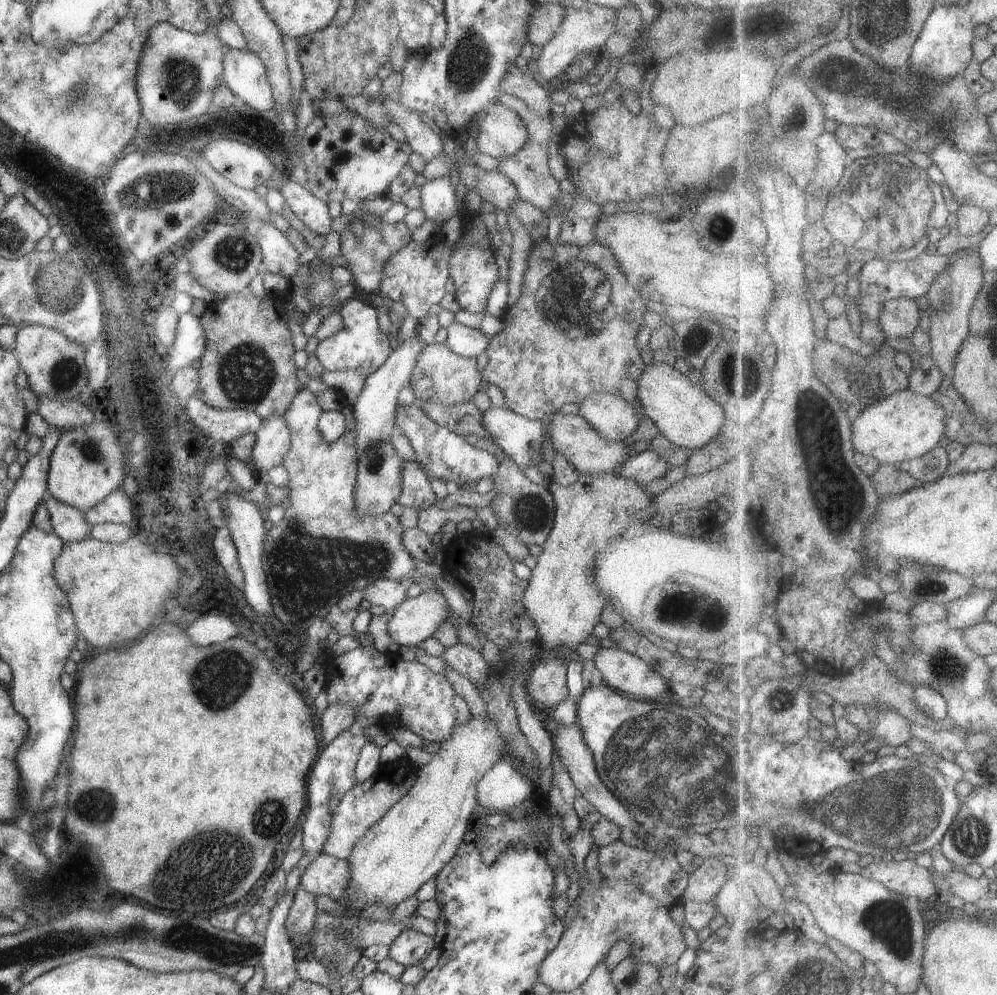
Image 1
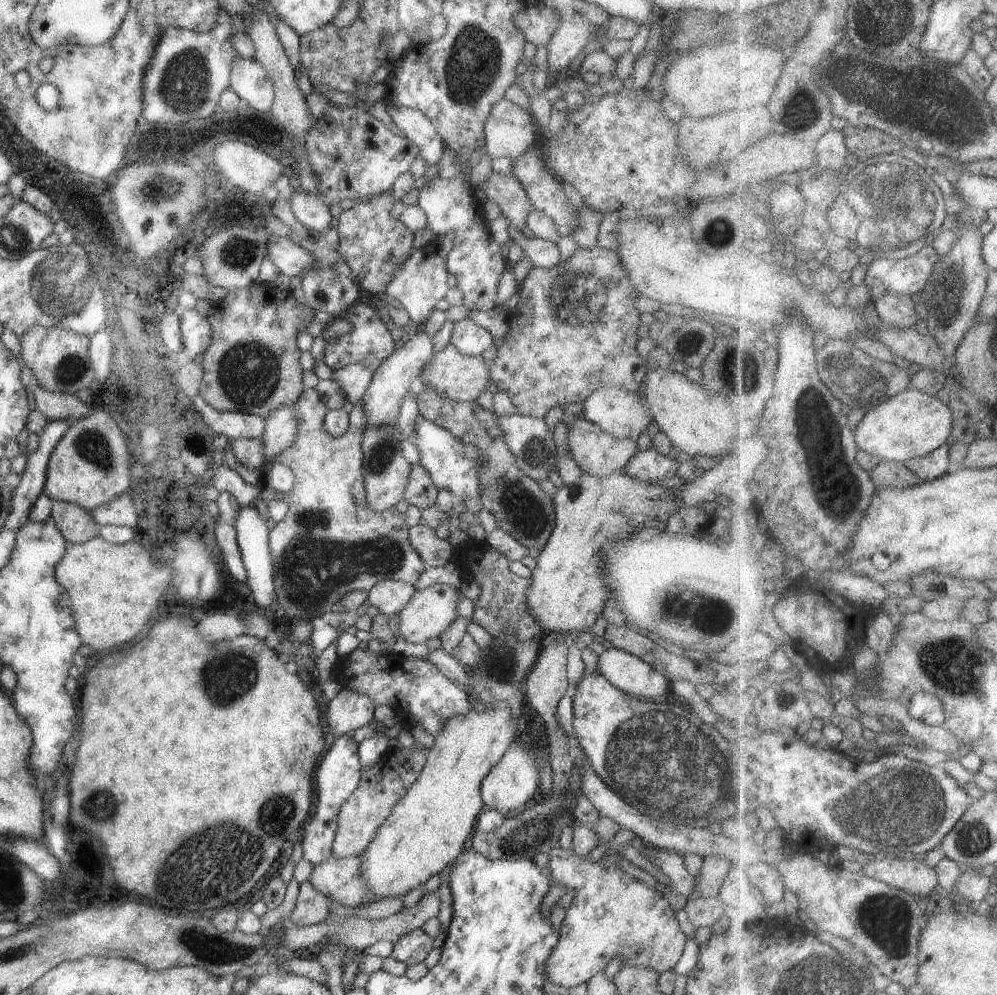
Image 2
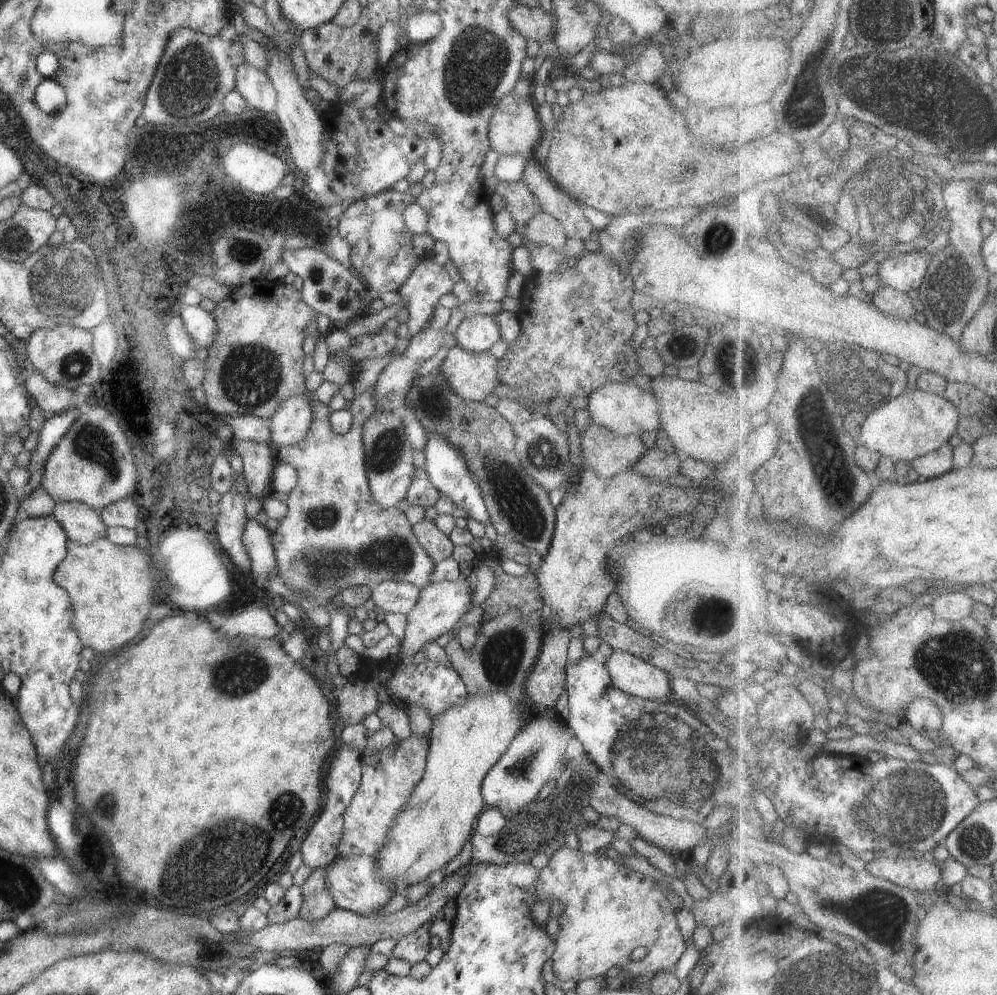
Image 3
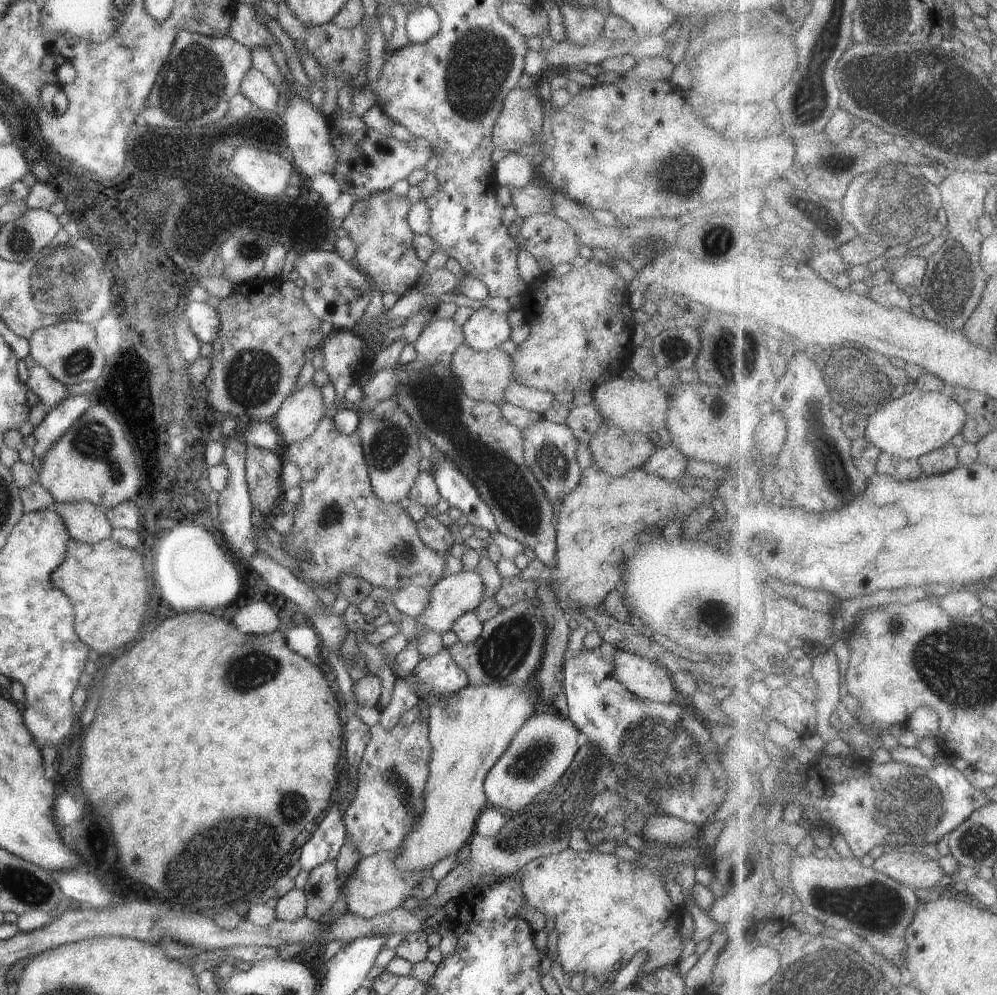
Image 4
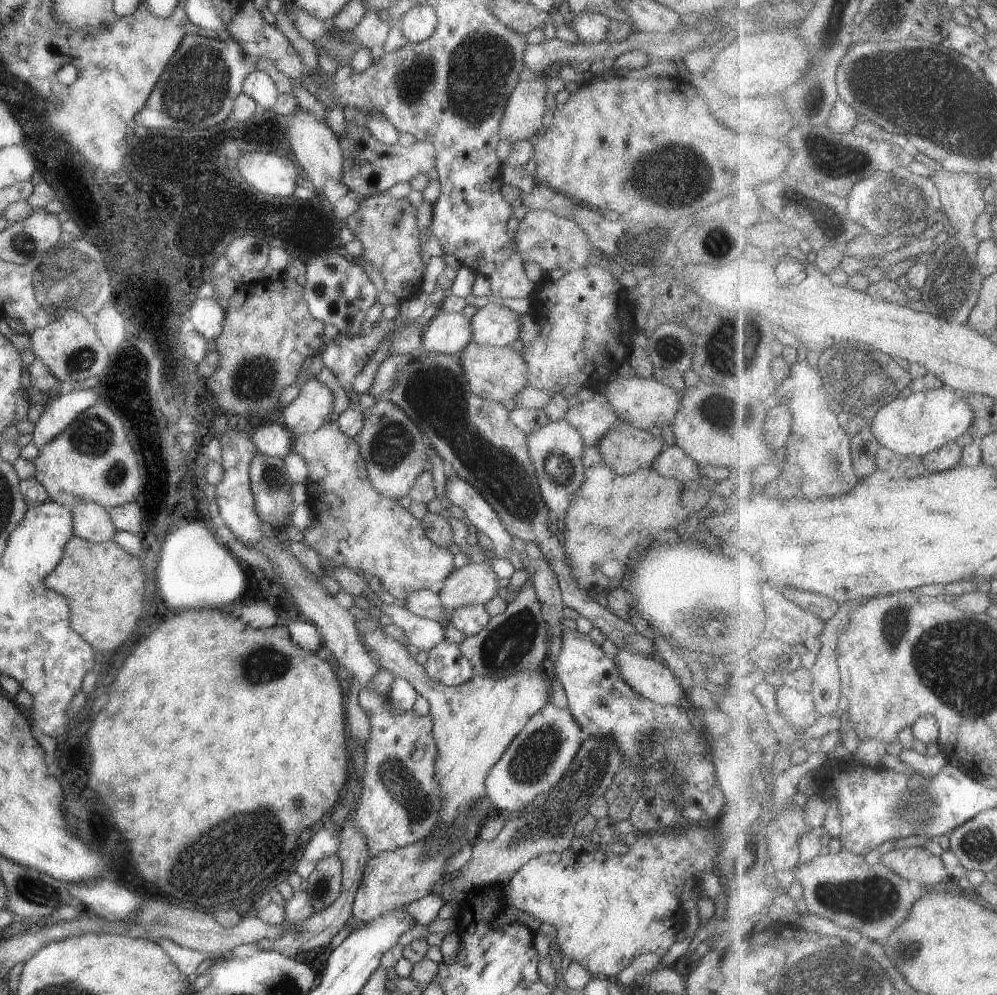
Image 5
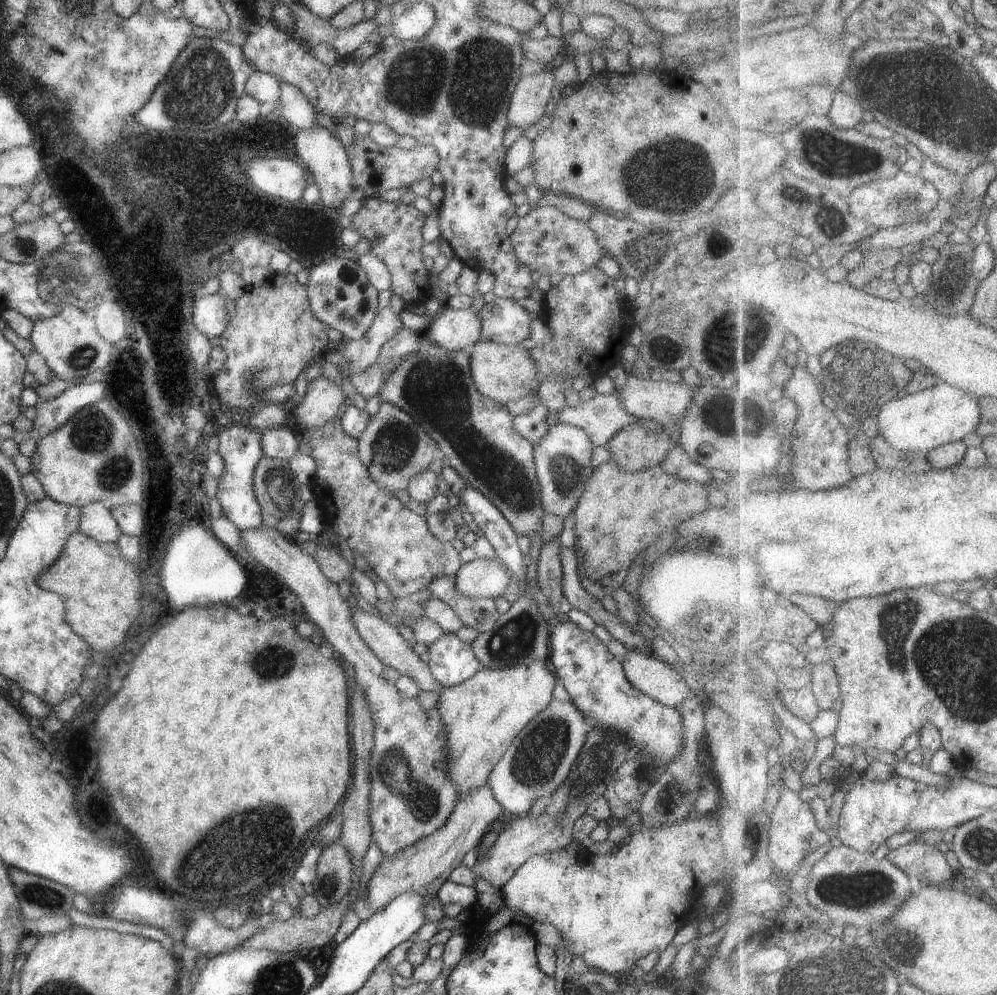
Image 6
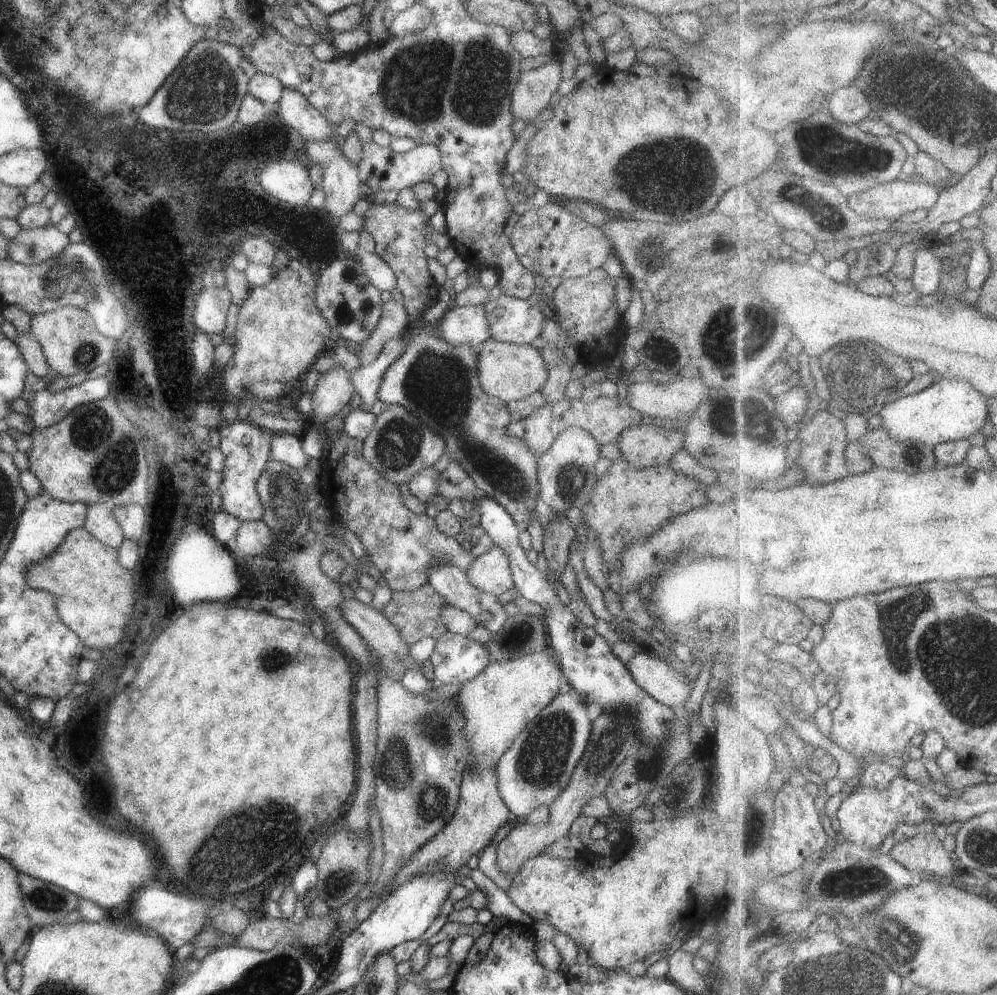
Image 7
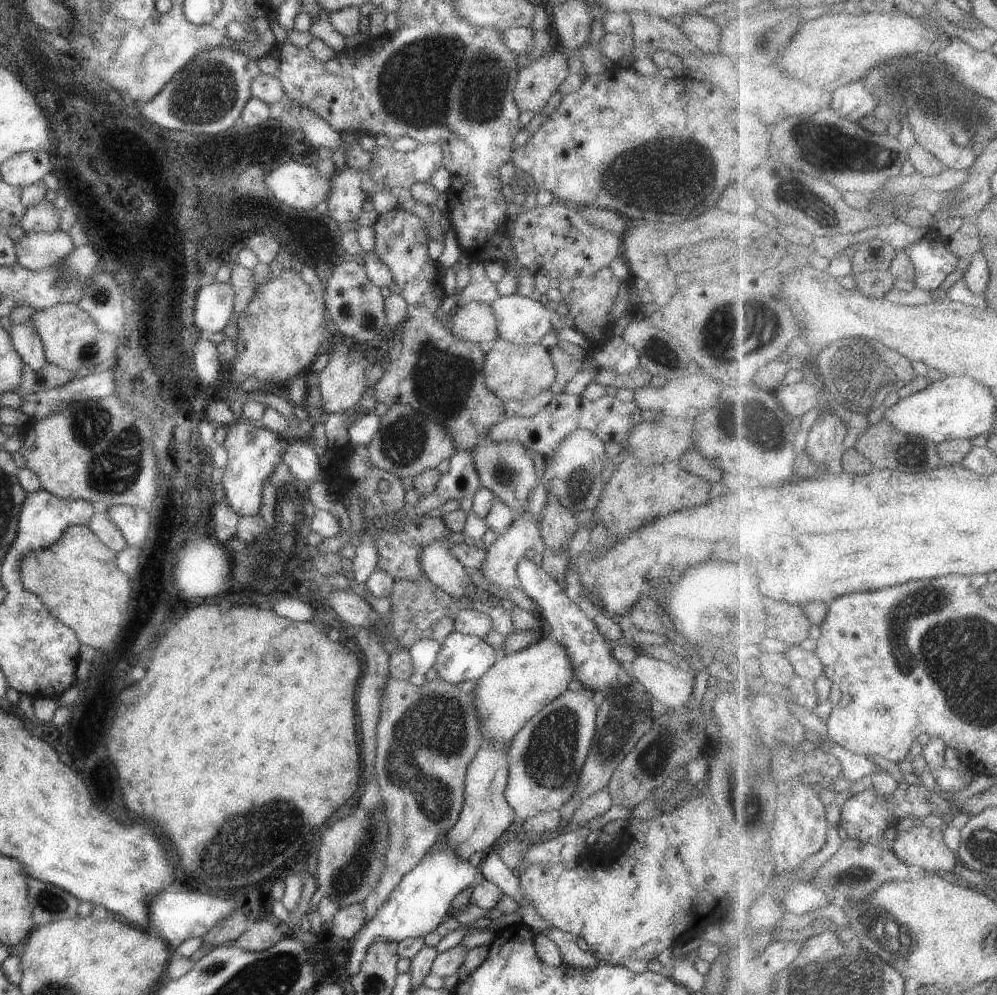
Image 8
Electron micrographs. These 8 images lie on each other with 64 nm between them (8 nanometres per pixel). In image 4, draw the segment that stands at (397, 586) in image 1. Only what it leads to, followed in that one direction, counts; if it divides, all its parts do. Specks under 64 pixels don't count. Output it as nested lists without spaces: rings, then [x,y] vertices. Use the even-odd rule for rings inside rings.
[[[414,585],[401,586],[399,590],[391,591],[388,587],[374,588],[371,598],[379,603],[379,607],[386,602],[394,604],[401,614],[418,616],[427,605],[429,589]]]

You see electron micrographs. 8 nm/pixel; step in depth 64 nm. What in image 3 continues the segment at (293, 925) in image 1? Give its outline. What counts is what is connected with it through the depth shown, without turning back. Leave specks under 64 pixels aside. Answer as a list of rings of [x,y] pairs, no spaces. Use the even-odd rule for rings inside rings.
[[[325,867],[314,869],[300,888],[303,903],[298,918],[316,922],[336,908],[325,885]]]

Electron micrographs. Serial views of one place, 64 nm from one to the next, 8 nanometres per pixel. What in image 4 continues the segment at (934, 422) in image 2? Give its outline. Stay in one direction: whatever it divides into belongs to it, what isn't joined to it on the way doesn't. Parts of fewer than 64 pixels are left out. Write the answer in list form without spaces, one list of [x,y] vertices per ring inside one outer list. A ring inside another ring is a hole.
[[[916,388],[875,412],[864,434],[874,446],[898,459],[919,459],[946,446],[954,436],[962,433],[968,417],[967,409],[950,396],[949,391],[941,393]]]

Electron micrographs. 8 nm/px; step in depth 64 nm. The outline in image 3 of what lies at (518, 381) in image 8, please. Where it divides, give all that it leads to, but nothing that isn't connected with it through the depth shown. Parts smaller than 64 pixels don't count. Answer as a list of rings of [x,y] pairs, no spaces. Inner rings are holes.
[[[458,345],[449,348],[438,370],[452,392],[467,401],[484,402],[500,383],[499,360],[488,352],[468,352]]]

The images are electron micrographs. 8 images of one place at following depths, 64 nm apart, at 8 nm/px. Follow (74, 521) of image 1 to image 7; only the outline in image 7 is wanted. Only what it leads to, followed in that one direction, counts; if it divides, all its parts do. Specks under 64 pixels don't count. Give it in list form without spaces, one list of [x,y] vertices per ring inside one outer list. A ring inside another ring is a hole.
[[[92,503],[83,526],[92,536],[102,544],[117,549],[124,542],[125,536],[112,509],[106,503]]]

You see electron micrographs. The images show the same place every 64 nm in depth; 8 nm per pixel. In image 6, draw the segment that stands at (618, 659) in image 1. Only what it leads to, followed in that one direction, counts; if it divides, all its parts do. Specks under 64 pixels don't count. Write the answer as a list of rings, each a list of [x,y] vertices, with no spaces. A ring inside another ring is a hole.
[[[630,651],[622,662],[629,683],[660,704],[678,708],[694,695],[676,669],[655,654]]]

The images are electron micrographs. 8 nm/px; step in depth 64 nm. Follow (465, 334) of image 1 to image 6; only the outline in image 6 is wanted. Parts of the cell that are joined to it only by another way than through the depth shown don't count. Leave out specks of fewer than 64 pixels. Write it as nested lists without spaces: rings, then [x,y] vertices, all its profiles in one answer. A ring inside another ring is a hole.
[[[495,297],[477,313],[481,321],[481,340],[499,345],[519,345],[530,336],[530,323],[534,314],[528,313],[516,301]]]

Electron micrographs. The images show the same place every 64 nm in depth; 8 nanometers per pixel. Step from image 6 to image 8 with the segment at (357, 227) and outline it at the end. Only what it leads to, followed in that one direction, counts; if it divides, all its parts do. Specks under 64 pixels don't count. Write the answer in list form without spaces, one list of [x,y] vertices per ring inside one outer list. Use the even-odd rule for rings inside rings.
[[[396,206],[388,212],[379,213],[372,228],[375,232],[376,244],[374,252],[392,271],[394,280],[402,288],[401,296],[407,302],[407,316],[403,328],[399,331],[397,354],[387,364],[382,378],[375,385],[376,404],[384,402],[408,404],[415,411],[421,412],[431,421],[445,429],[458,451],[468,451],[473,456],[473,463],[480,484],[493,492],[500,501],[507,504],[515,515],[522,515],[528,508],[530,492],[541,483],[541,477],[535,469],[535,462],[527,448],[518,441],[495,441],[490,436],[491,428],[502,422],[504,401],[488,390],[484,382],[483,364],[485,351],[476,343],[456,338],[447,326],[448,319],[436,320],[434,314],[446,298],[442,288],[442,277],[438,272],[440,264],[428,256],[428,237],[424,221],[418,215]]]

